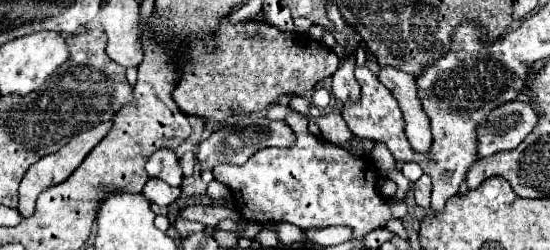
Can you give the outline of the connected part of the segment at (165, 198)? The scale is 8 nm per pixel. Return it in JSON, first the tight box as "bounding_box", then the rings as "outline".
{"bounding_box":[143,178,181,206],"outline":[[[149,178],[149,182],[143,188],[145,198],[149,198],[149,202],[155,202],[159,206],[169,206],[171,202],[175,202],[181,194],[181,188],[173,188],[165,182],[161,182],[159,178]]]}

